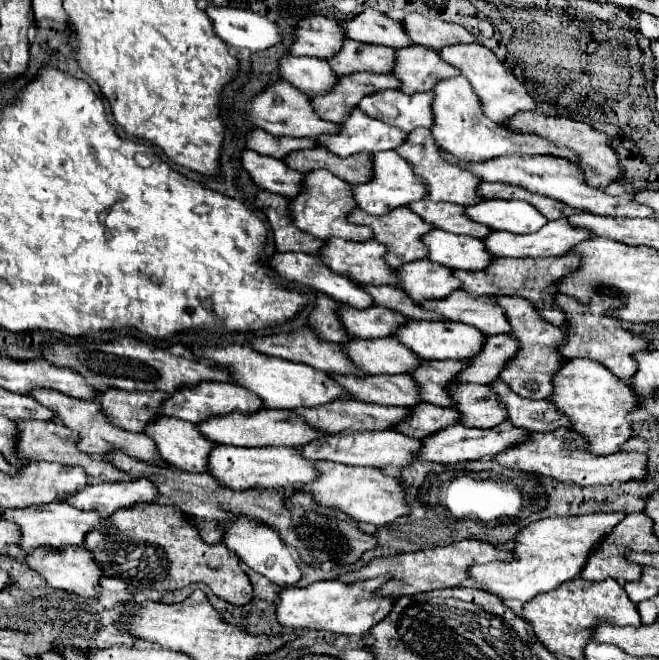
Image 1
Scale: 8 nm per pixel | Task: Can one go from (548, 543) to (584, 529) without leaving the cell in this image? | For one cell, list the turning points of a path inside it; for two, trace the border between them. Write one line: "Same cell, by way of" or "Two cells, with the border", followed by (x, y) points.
Same cell, by way of (568, 535)

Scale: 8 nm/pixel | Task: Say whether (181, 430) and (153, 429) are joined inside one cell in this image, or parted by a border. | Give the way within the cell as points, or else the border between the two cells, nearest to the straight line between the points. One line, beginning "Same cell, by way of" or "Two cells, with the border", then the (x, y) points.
Same cell, by way of (164, 427)

